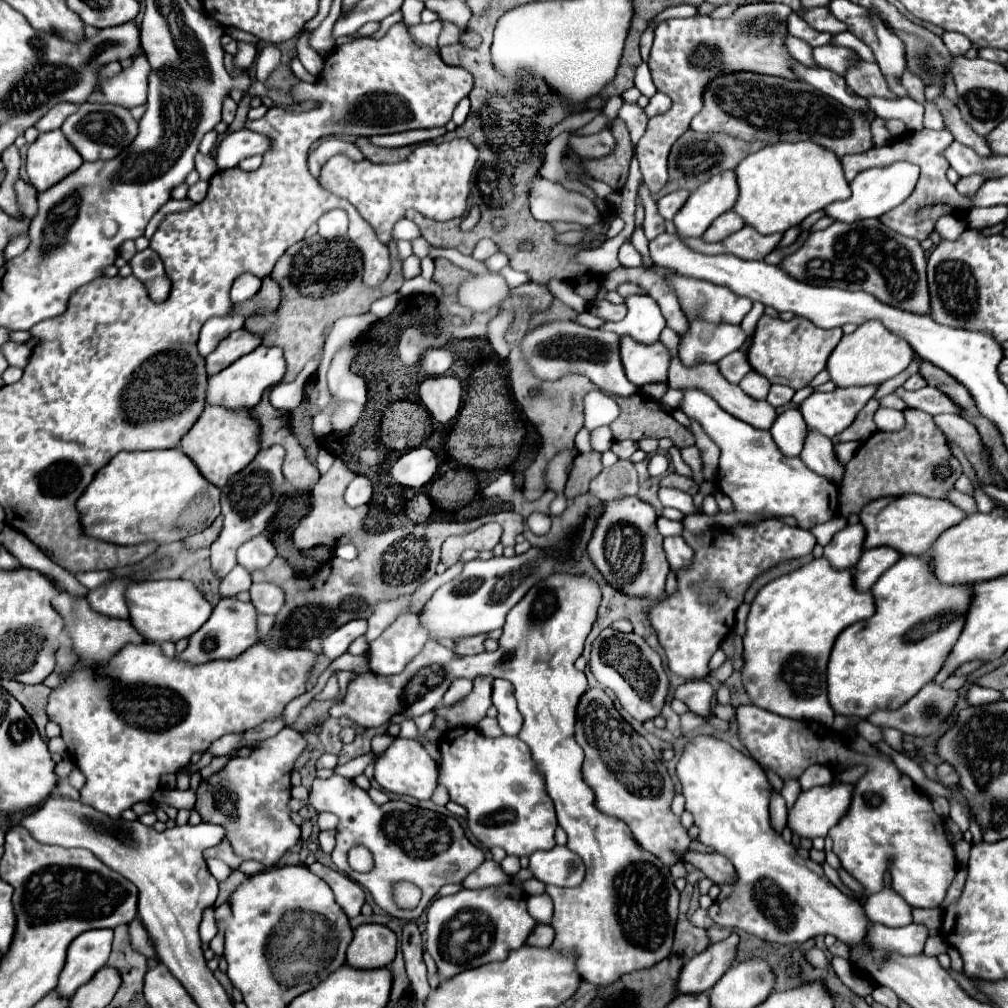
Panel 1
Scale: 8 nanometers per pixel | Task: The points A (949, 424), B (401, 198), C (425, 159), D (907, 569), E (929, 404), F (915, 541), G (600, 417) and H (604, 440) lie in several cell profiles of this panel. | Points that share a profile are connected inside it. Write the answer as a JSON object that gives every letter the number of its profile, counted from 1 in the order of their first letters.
{"A":1,"B":2,"C":2,"D":3,"E":4,"F":5,"G":6,"H":7}

